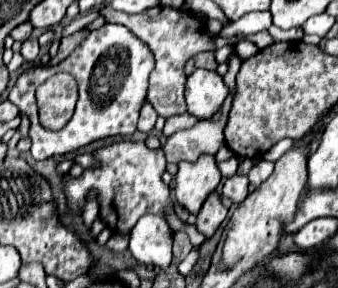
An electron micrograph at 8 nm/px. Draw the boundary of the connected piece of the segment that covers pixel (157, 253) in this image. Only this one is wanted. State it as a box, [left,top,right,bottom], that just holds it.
[130,214,172,270]

